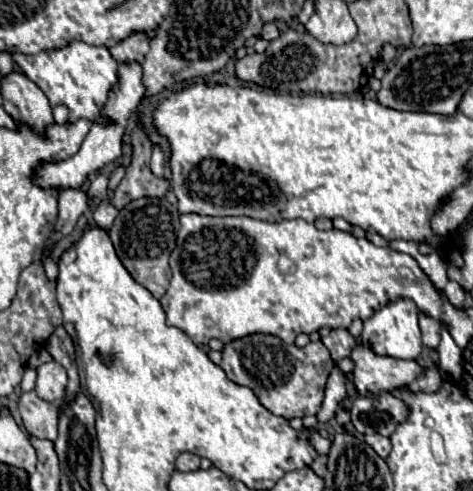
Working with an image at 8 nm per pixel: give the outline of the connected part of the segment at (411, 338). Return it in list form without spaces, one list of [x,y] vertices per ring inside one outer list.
[[[397,299],[385,305],[383,309],[375,311],[375,315],[365,321],[361,343],[369,345],[377,355],[389,355],[395,359],[419,359],[423,351],[423,341],[421,341],[417,315],[419,311],[411,299]]]

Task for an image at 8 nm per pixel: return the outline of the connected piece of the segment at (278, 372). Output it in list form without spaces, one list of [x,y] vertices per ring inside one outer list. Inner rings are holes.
[[[265,333],[233,339],[231,343],[225,343],[221,353],[223,353],[221,369],[227,373],[227,377],[237,385],[249,387],[257,395],[263,407],[287,419],[315,415],[319,411],[323,403],[323,389],[327,377],[335,367],[327,347],[321,341],[309,343],[303,349],[281,341],[281,351],[279,351],[279,337]]]

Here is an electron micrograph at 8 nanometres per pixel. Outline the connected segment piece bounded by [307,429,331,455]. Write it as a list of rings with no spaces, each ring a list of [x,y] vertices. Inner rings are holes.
[[[307,429],[307,431],[311,433],[311,443],[315,443],[315,449],[317,449],[321,455],[329,453],[331,441],[329,441],[329,439],[323,439],[323,437],[317,433],[317,429]]]

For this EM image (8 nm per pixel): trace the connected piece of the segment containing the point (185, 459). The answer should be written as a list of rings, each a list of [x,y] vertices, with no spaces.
[[[181,453],[177,457],[177,471],[197,471],[199,469],[199,457],[193,453]]]

